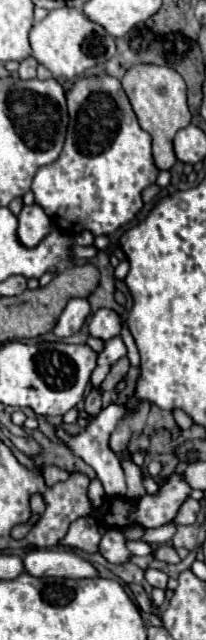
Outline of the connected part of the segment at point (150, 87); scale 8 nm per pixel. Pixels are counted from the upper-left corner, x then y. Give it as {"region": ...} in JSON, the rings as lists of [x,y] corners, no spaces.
{"region":[[[136,64],[124,74],[122,88],[130,98],[130,104],[138,116],[140,126],[152,136],[152,152],[154,152],[156,166],[160,170],[170,170],[176,162],[174,148],[172,148],[174,134],[180,128],[186,128],[190,124],[190,110],[186,104],[184,78],[178,72],[174,72],[174,68],[168,68],[168,66]]]}

